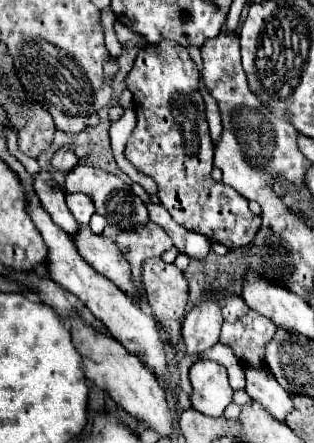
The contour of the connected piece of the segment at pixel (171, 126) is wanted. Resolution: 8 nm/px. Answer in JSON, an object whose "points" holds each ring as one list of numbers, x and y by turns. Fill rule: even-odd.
{"points":[[177,41,143,47,125,83,133,93,137,115,125,157,157,183,161,205,177,223,193,233,219,241,229,249,249,245,261,227,261,217,249,211,245,197,211,177,213,141,209,137,205,103,199,93,199,69,187,49]]}

